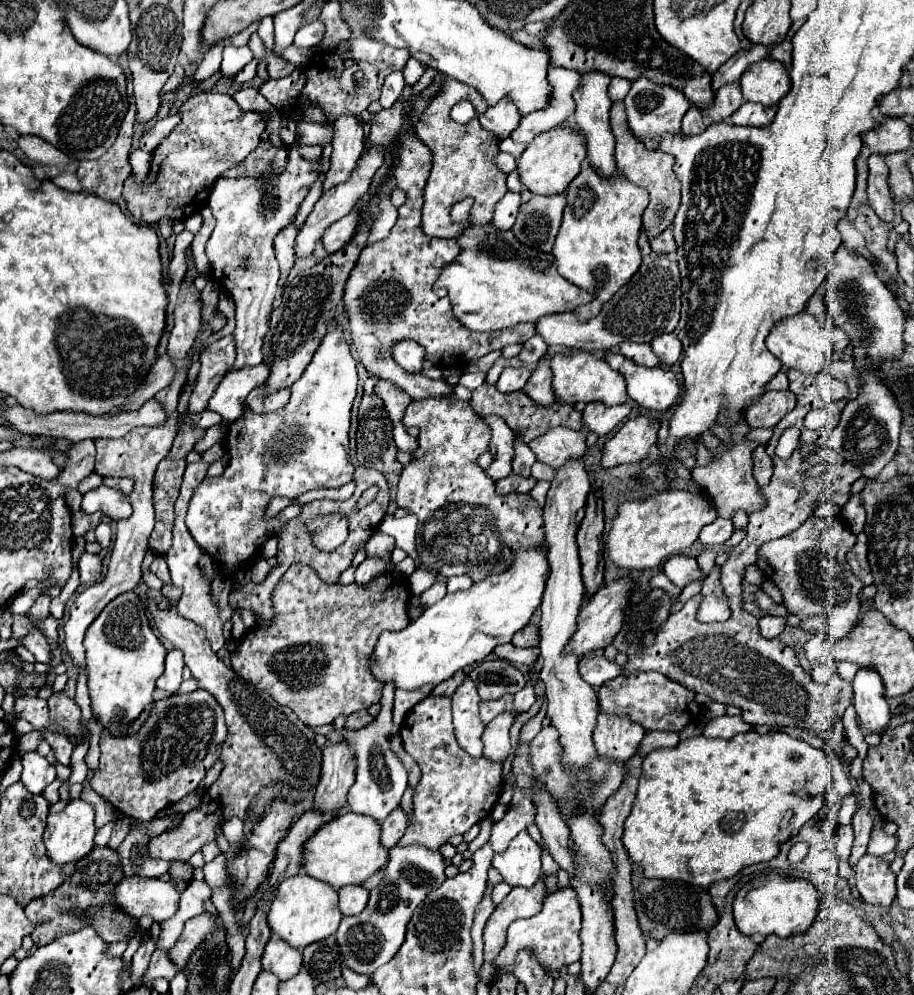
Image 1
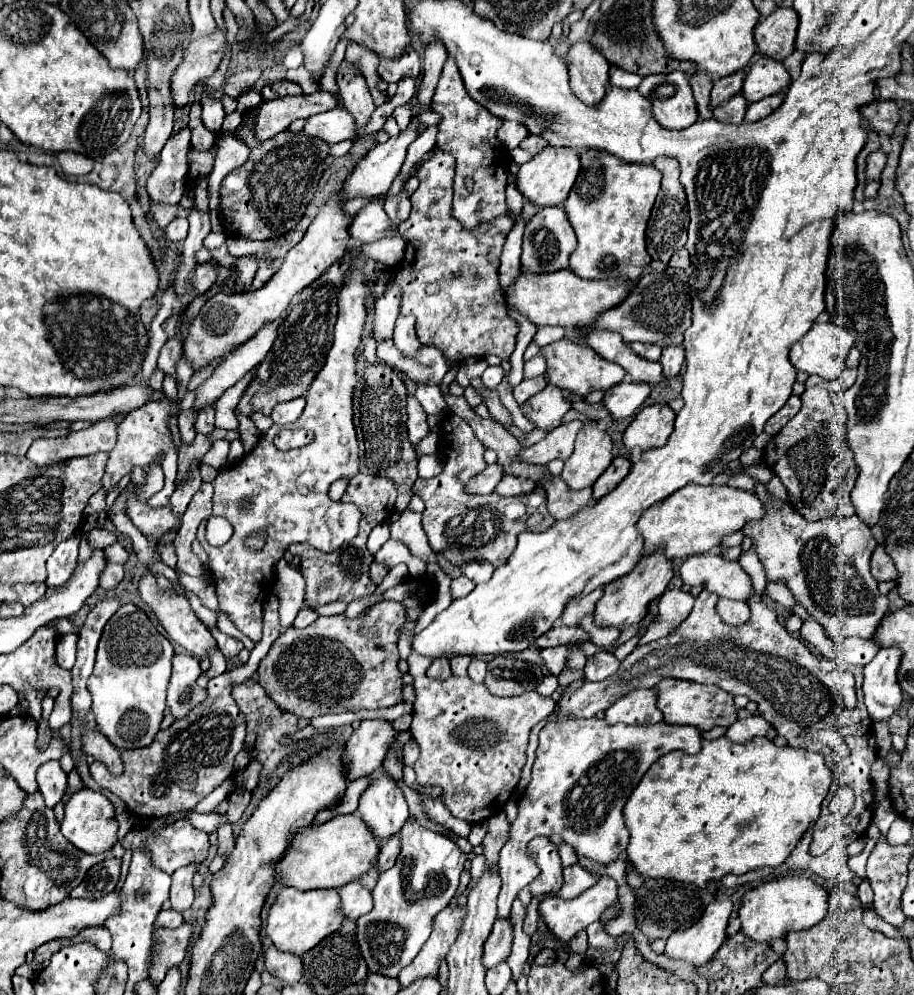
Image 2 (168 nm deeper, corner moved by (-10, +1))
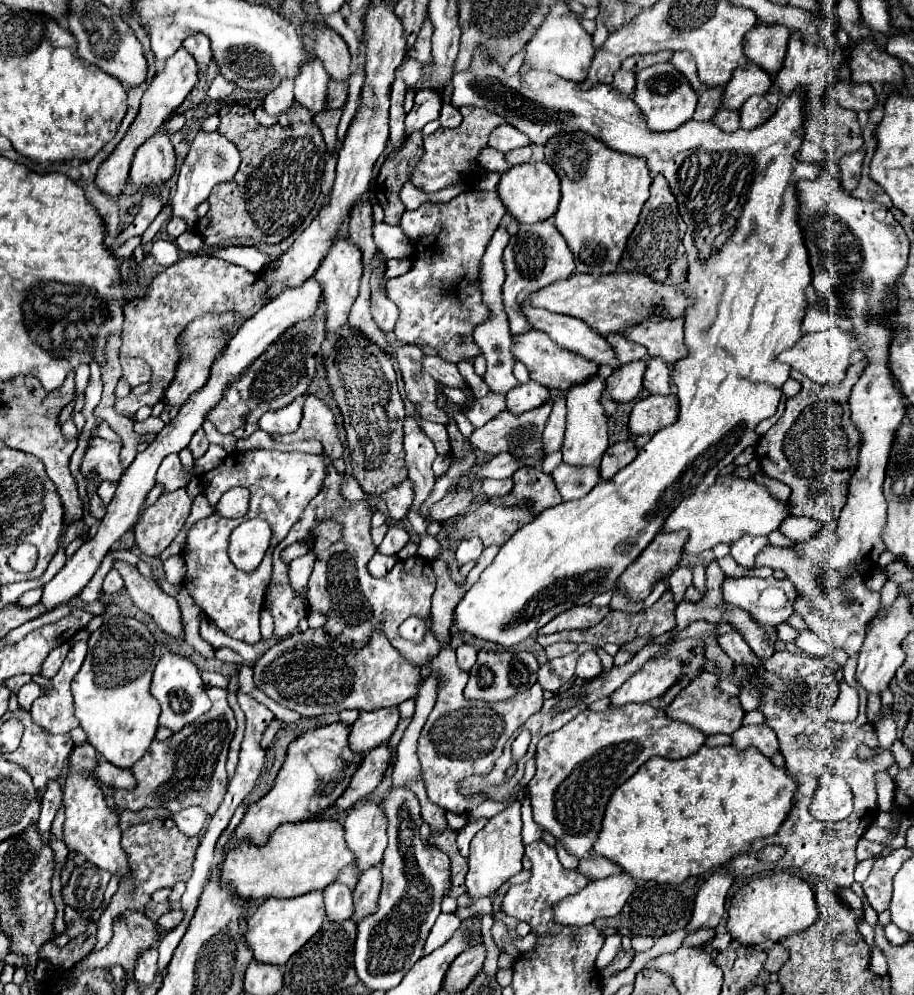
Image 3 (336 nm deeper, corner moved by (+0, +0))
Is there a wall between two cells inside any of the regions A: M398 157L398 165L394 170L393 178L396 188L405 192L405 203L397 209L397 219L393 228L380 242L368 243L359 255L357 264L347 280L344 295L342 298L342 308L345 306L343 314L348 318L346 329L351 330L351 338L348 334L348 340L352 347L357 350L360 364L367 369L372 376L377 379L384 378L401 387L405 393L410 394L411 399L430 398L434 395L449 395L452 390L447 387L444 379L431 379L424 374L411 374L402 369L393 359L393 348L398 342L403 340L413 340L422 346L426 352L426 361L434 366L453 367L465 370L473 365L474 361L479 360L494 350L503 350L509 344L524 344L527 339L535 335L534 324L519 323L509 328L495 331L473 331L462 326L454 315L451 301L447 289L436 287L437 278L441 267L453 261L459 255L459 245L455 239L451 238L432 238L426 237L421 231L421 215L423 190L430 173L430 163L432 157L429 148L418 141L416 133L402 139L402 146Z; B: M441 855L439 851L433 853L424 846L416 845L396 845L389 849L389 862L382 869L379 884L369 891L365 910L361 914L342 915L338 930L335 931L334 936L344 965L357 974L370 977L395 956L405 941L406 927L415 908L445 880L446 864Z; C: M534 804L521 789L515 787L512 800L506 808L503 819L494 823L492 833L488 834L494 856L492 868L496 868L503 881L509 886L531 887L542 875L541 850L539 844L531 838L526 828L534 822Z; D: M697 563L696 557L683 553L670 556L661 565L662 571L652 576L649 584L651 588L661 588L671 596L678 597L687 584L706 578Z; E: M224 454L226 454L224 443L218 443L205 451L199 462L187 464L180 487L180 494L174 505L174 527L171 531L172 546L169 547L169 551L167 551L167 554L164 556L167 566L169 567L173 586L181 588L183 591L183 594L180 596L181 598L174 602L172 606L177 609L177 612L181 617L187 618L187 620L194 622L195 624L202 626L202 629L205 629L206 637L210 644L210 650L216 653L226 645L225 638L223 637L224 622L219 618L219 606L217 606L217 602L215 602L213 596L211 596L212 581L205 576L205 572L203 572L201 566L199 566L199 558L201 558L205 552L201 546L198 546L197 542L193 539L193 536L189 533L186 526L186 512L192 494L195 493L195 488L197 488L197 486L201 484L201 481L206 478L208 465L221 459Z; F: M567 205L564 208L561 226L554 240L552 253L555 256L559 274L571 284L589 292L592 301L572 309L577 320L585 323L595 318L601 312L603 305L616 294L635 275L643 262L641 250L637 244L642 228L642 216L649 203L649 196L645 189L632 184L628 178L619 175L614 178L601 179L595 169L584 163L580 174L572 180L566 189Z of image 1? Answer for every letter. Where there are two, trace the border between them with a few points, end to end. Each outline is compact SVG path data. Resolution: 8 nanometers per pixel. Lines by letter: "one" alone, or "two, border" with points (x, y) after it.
A: one
B: one
C: two, border (525, 830), (520, 831), (503, 850), (494, 853)
D: two, border (662, 570), (664, 575), (681, 589)
E: one
F: one

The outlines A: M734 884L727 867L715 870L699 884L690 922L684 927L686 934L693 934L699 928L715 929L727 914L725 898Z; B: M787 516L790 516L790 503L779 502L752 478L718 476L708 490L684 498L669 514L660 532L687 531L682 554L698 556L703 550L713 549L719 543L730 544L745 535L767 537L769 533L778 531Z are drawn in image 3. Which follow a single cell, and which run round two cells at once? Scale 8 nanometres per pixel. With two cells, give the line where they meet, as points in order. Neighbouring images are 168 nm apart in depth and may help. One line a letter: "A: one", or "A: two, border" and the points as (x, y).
A: one
B: one

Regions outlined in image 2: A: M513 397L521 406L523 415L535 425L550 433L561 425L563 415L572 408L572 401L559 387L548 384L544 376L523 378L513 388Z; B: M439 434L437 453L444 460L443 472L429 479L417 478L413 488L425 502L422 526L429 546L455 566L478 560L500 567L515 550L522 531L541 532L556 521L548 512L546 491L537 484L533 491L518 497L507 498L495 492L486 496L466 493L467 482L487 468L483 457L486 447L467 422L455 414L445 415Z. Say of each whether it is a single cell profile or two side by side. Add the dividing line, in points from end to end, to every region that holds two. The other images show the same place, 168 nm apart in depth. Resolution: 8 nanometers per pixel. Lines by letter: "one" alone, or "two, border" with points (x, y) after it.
A: two, border (547, 383), (541, 391), (520, 405)
B: one

